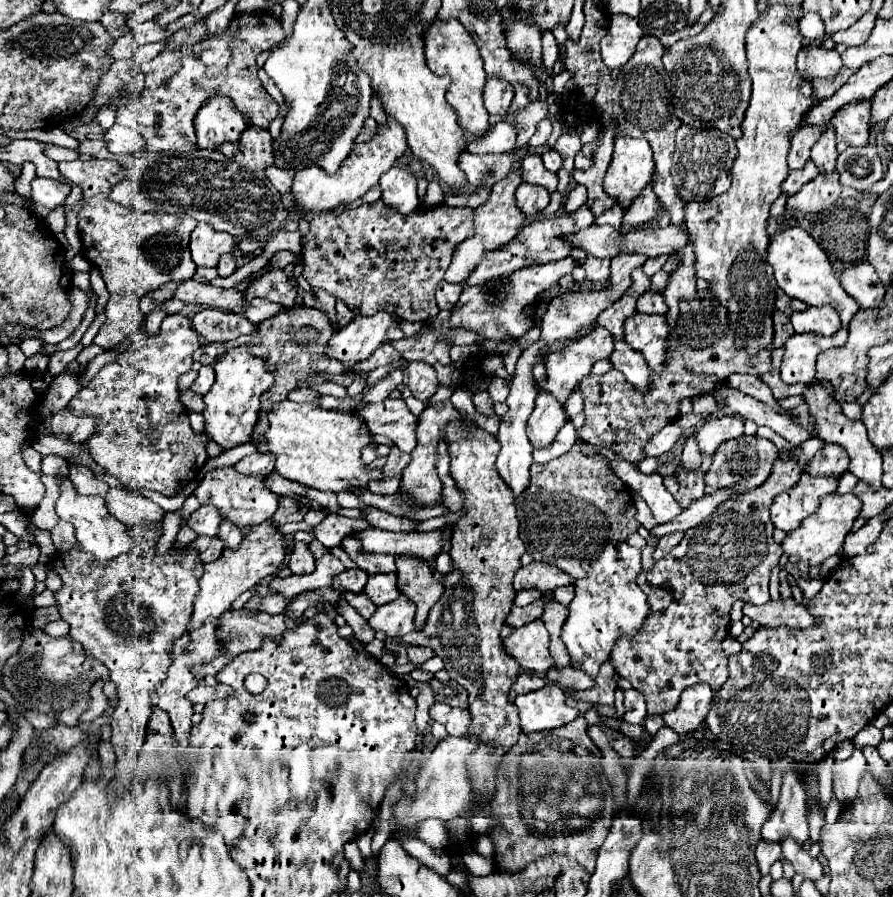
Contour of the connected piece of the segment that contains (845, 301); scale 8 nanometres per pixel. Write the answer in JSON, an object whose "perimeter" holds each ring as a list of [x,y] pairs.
{"perimeter":[[[795,226],[795,228],[787,228],[787,230],[771,236],[771,242],[767,248],[767,260],[775,270],[775,280],[777,280],[779,288],[785,294],[799,298],[811,306],[823,306],[823,304],[833,306],[839,312],[843,326],[847,328],[851,316],[859,310],[859,304],[853,298],[849,298],[847,292],[841,288],[839,280],[833,276],[827,254],[813,240],[813,236],[809,232]]]}

